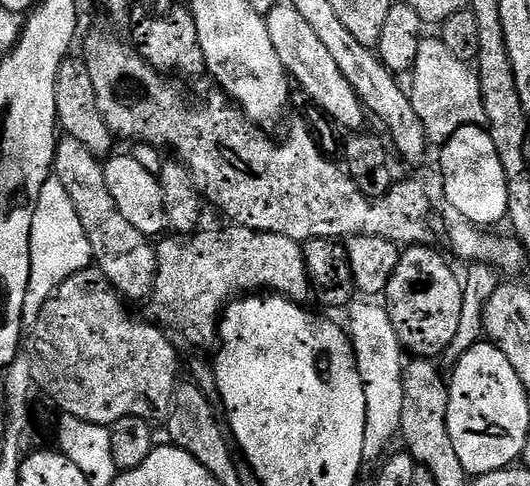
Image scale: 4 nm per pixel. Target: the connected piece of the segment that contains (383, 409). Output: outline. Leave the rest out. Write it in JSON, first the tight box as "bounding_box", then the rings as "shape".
{"bounding_box":[346,301,406,461],"shape":[[[380,301],[360,302],[364,303],[353,302],[347,308],[346,330],[366,389],[366,438],[362,440],[362,453],[365,460],[380,461],[385,458],[392,438],[395,440],[400,433],[406,352],[398,341],[398,333],[394,333],[387,306]]]}

